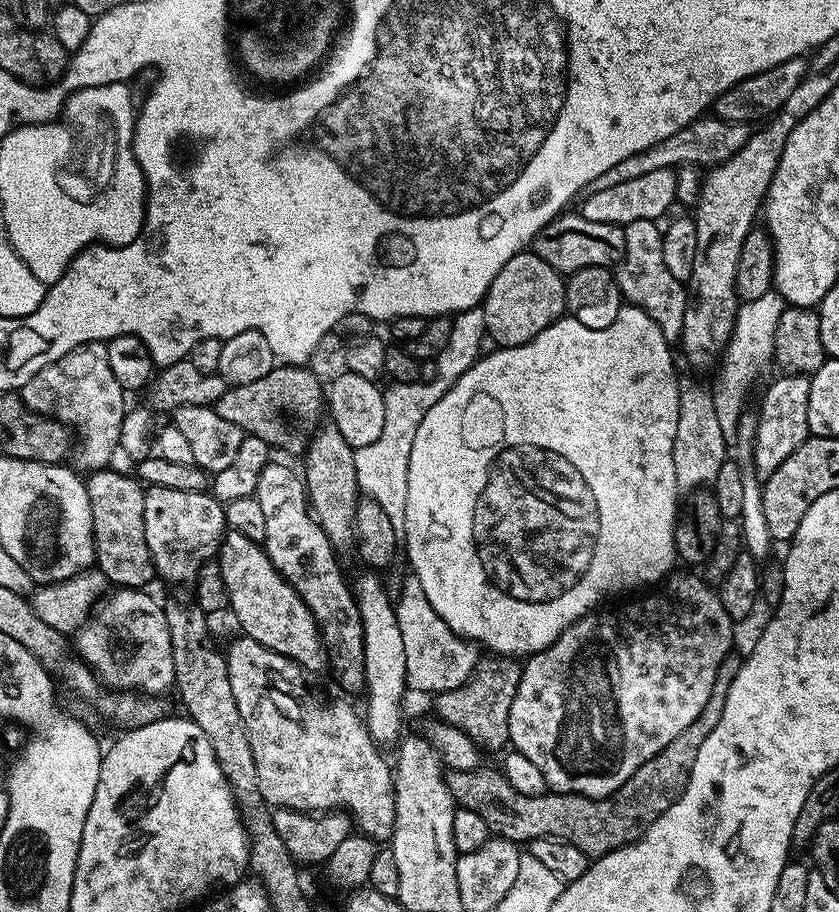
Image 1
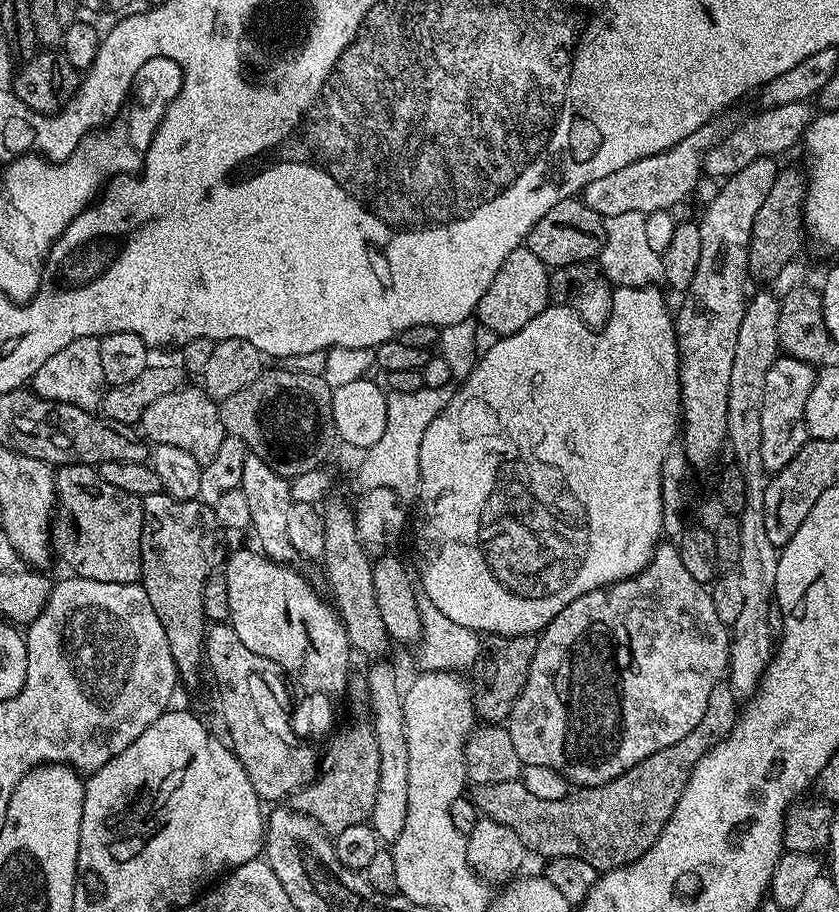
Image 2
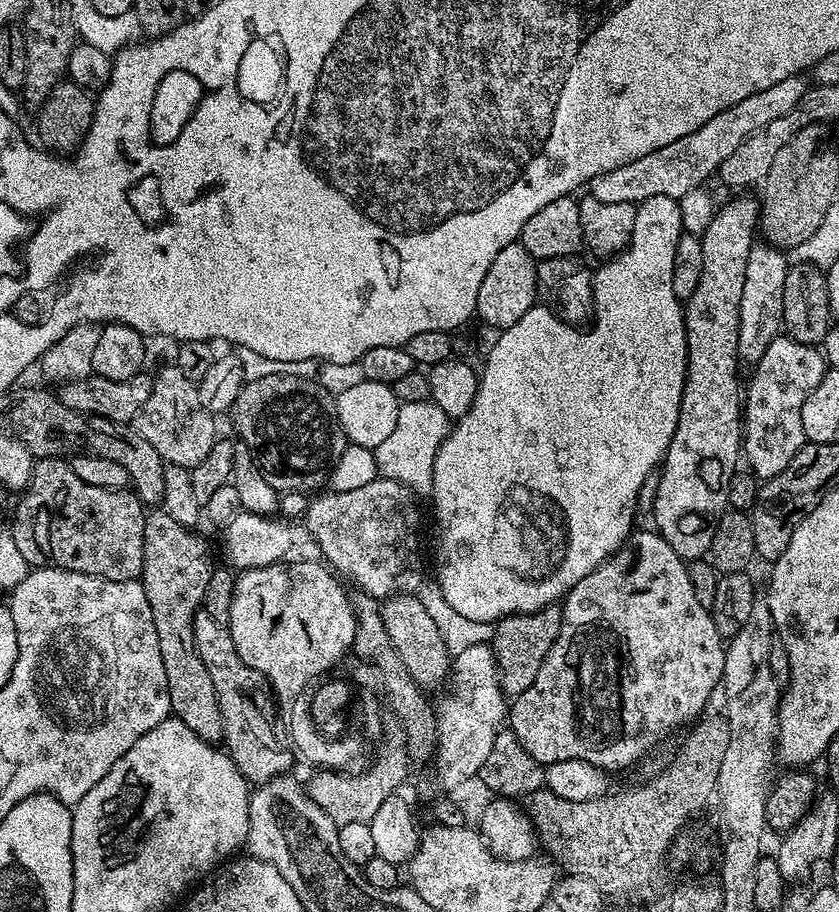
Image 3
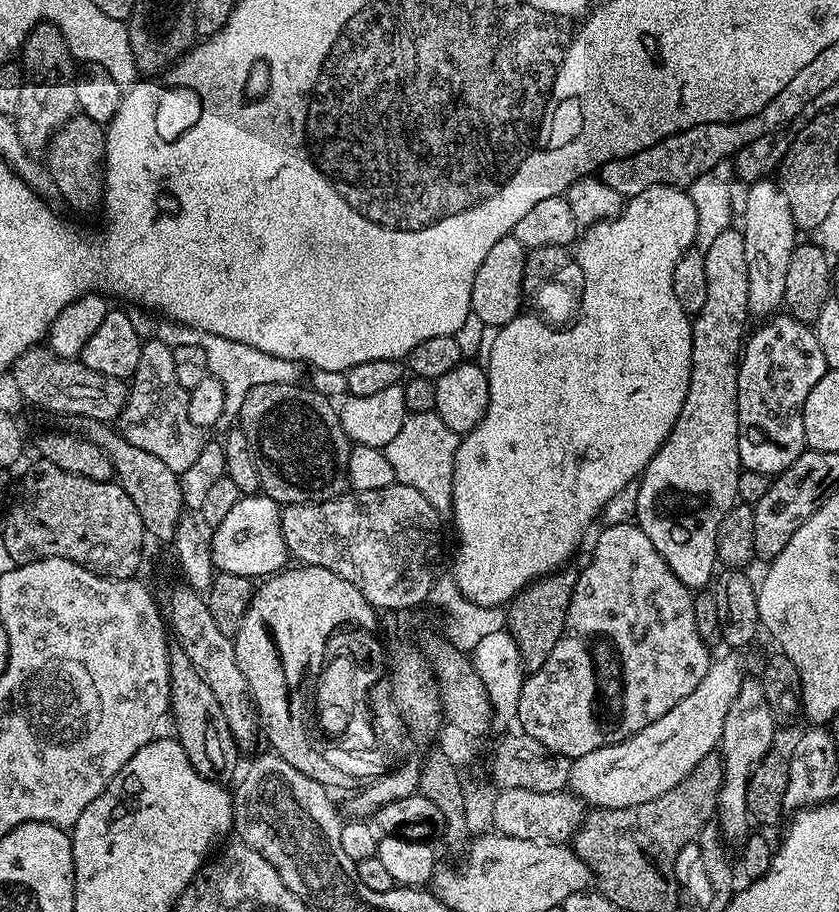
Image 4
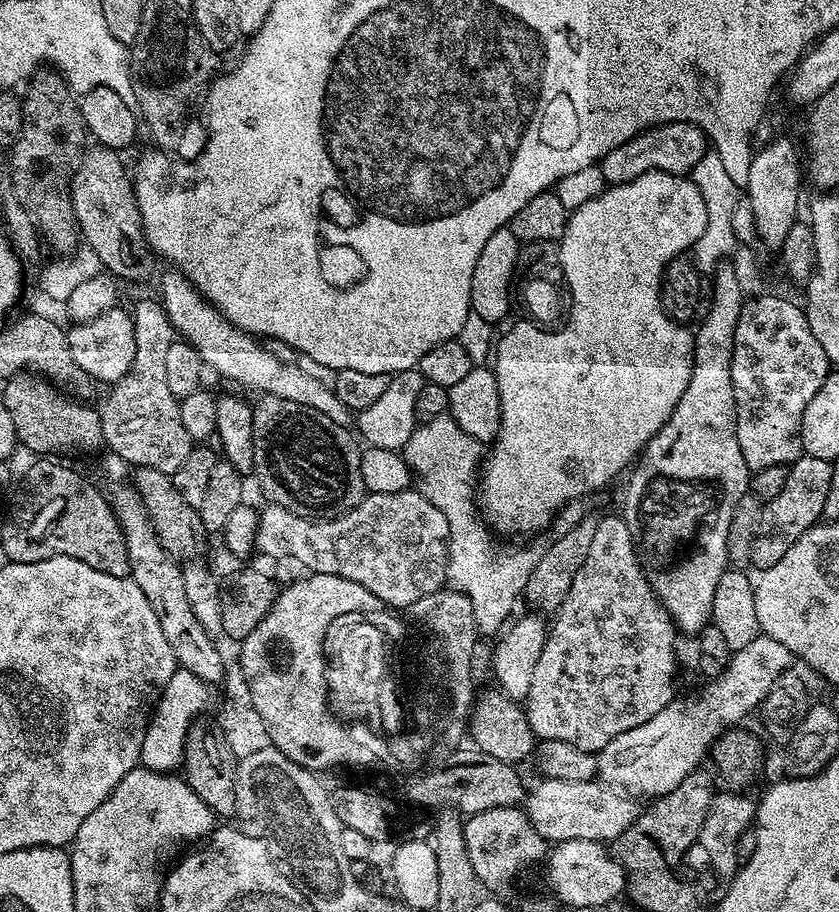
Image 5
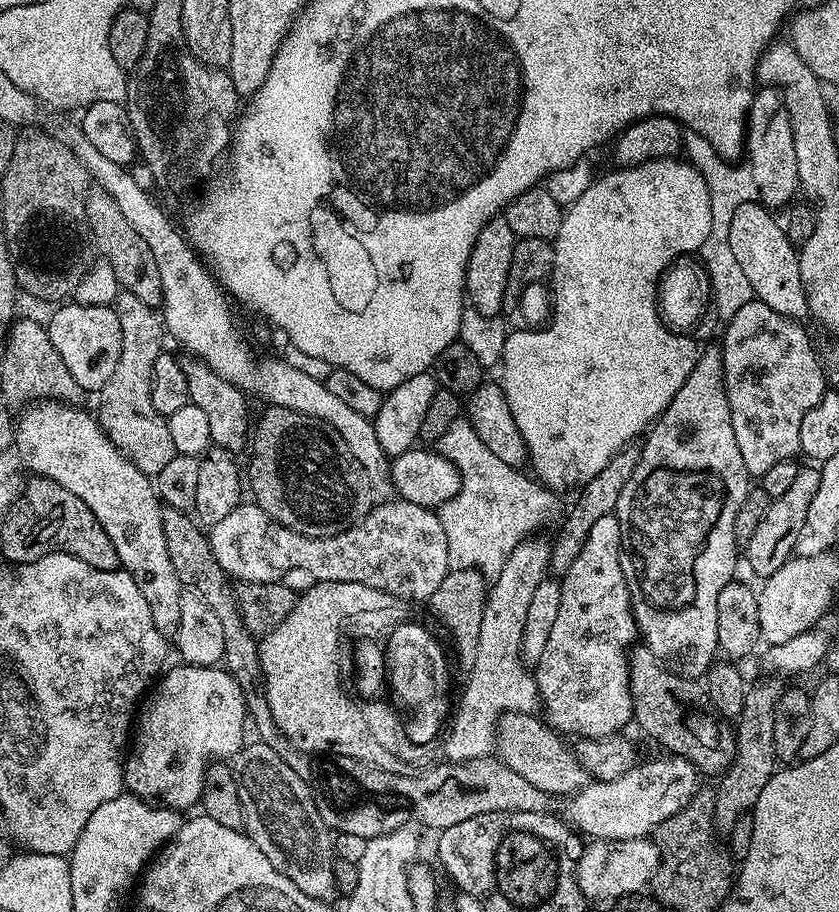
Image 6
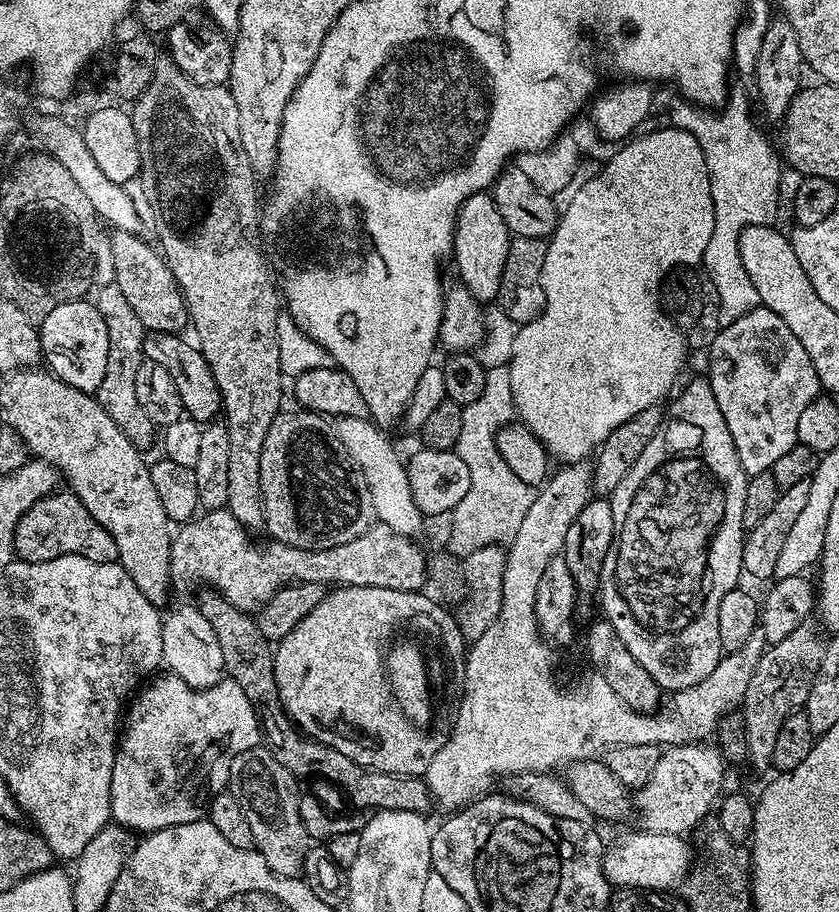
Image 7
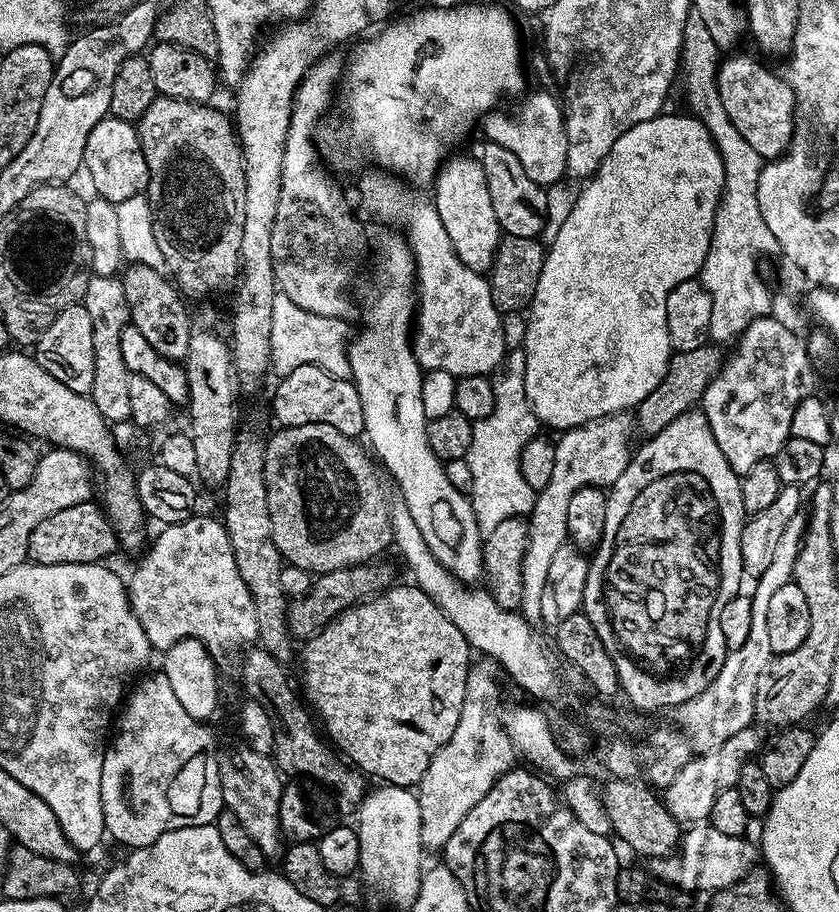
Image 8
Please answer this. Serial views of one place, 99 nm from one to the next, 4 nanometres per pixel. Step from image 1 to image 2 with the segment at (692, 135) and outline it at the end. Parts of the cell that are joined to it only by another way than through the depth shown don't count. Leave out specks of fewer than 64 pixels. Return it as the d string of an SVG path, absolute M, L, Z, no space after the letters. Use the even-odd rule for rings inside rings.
M786 102L786 106L765 108L757 111L757 116L749 118L745 124L733 127L727 136L723 136L715 146L704 153L702 165L703 175L727 178L738 174L738 170L746 170L750 162L758 162L758 158L767 156L779 157L779 152L801 143L804 131L814 119L813 105L808 102Z

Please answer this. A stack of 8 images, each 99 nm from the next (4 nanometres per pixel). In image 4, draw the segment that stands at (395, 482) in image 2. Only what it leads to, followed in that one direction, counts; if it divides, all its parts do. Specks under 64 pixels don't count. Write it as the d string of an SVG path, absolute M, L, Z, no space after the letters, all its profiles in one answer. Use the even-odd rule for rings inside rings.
M411 413L404 417L402 430L398 430L395 438L388 443L383 452L390 458L390 466L394 466L397 484L414 486L430 506L441 514L452 511L452 483L454 482L454 462L461 437L457 436L438 413Z

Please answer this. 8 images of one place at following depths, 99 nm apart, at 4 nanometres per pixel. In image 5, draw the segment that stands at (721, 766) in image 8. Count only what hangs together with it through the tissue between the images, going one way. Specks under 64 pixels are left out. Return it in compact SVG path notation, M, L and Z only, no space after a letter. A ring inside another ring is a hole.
M599 779L586 782L566 782L565 780L539 781L536 789L527 793L523 801L523 811L528 813L528 820L549 842L561 840L599 840L614 842L638 815L637 801L631 795L617 790Z

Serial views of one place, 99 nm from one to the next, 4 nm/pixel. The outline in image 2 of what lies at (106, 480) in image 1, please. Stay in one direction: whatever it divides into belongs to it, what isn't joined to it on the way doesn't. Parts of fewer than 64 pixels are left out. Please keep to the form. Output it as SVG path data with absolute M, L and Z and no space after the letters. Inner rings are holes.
M61 464L55 469L56 506L52 526L55 555L75 575L94 582L134 584L140 580L141 497L110 486L91 464Z

